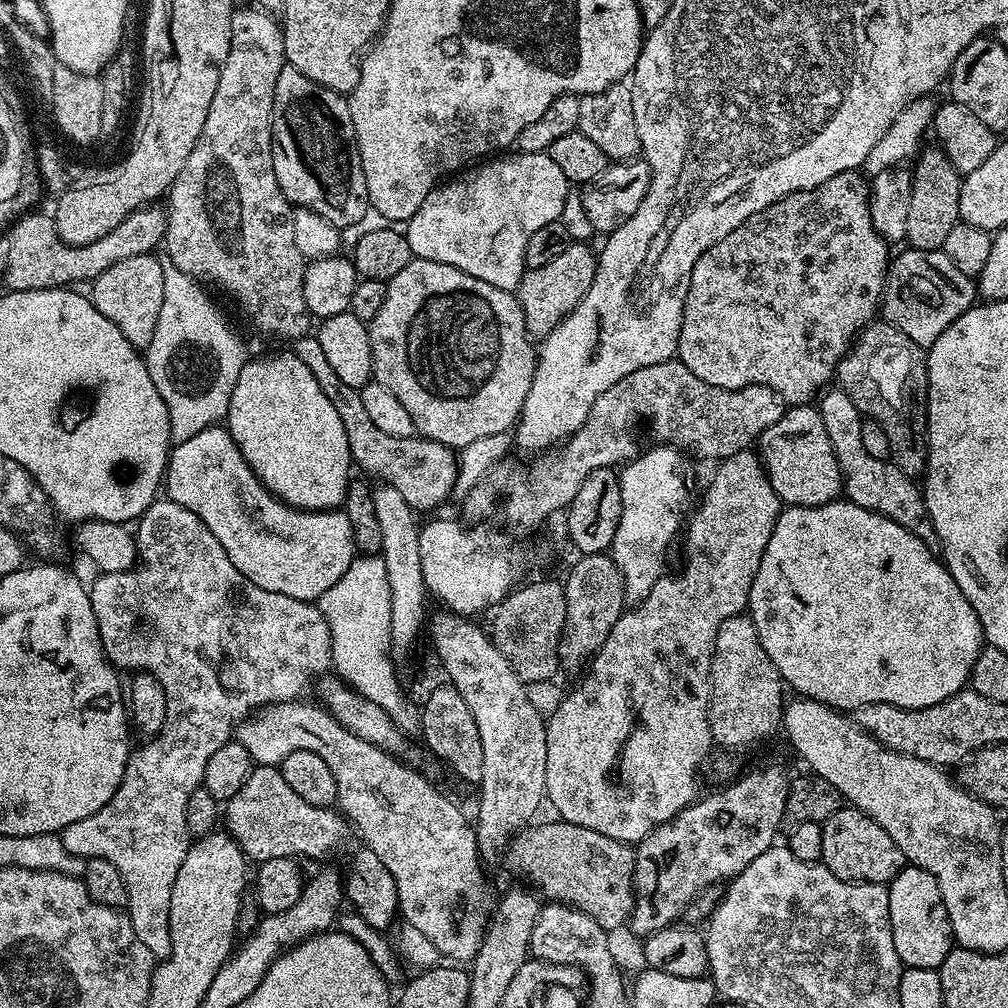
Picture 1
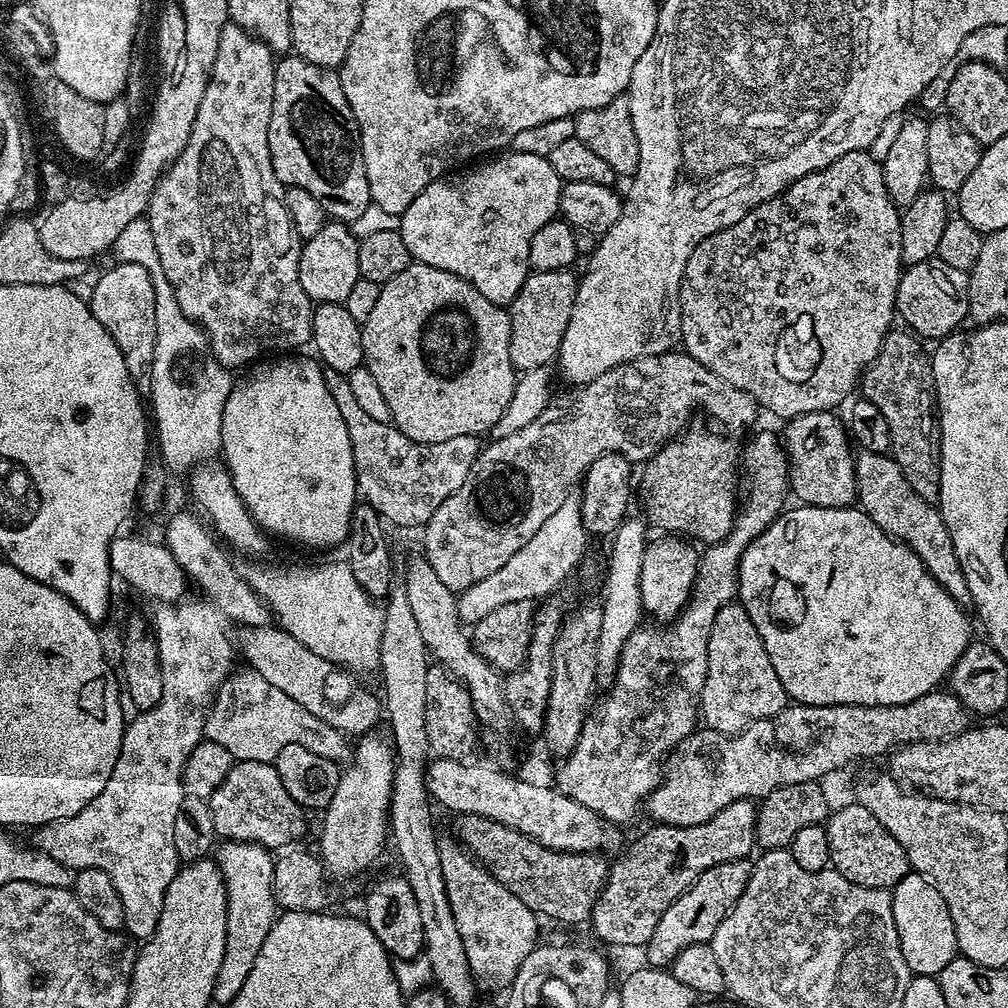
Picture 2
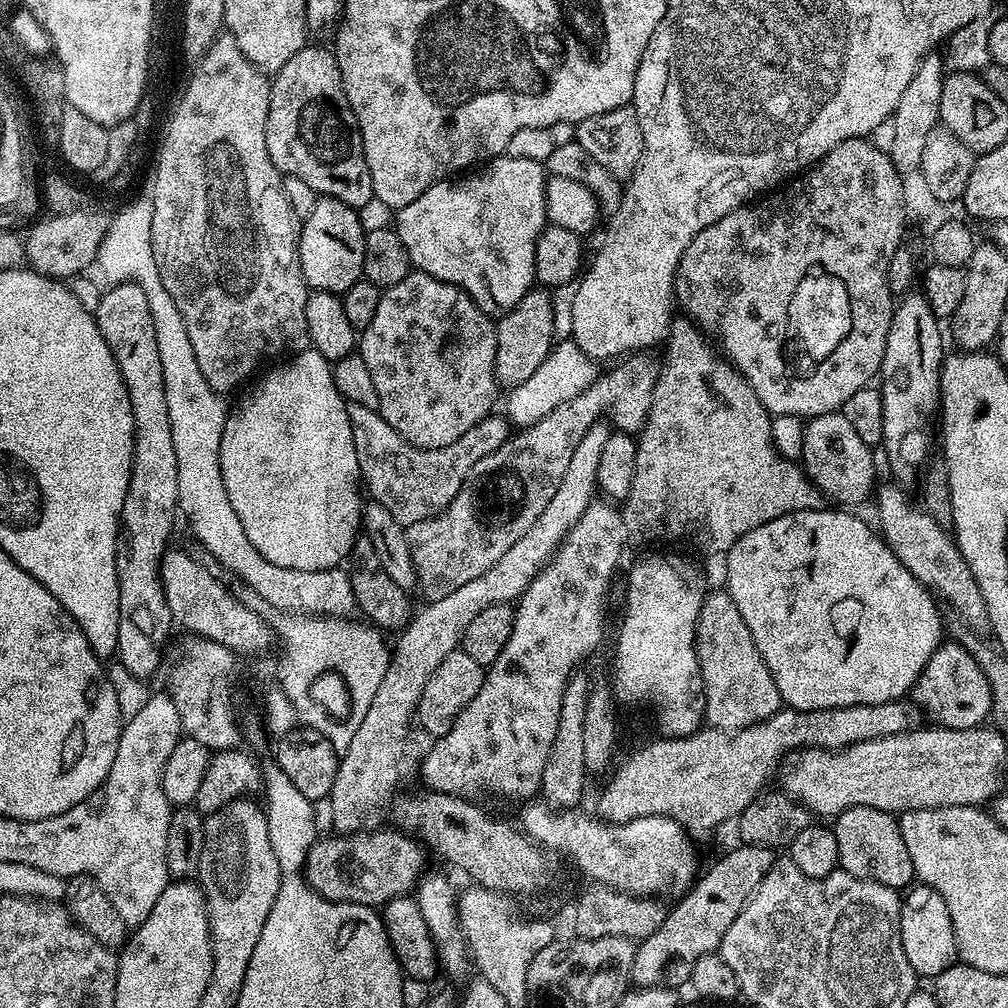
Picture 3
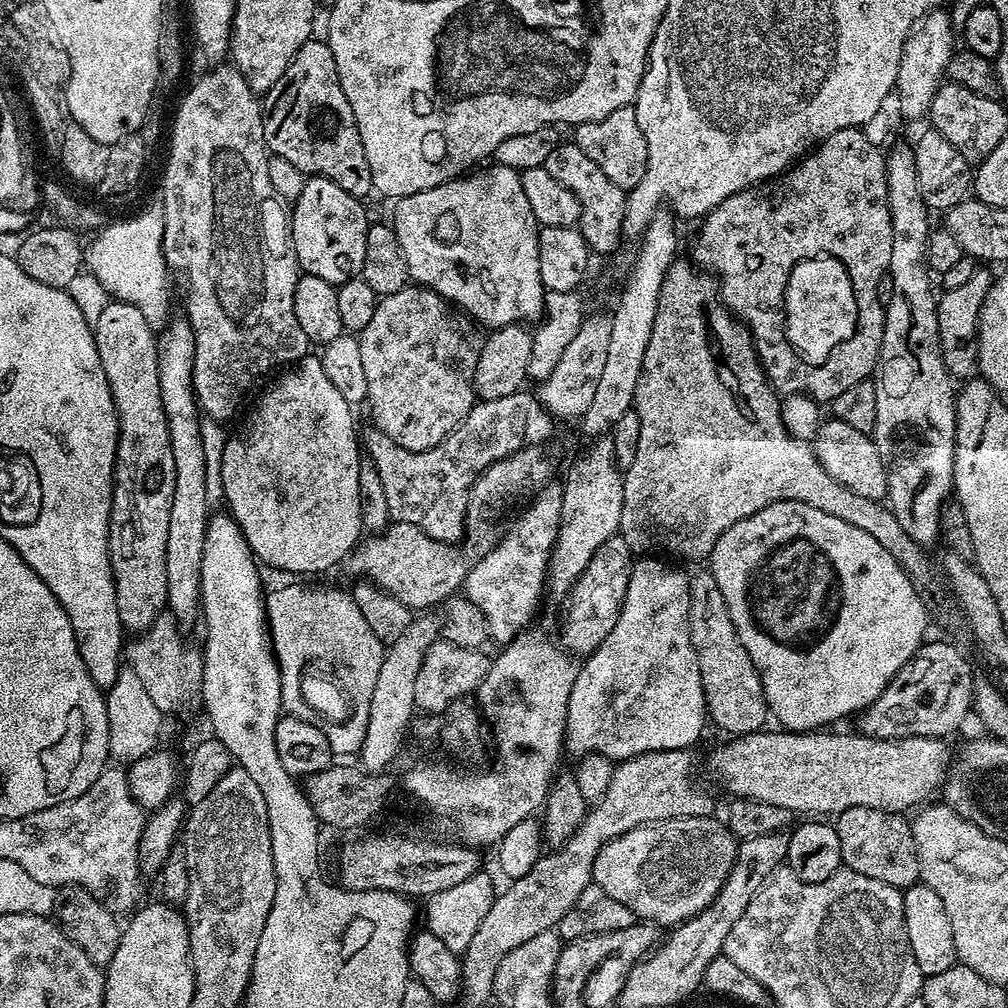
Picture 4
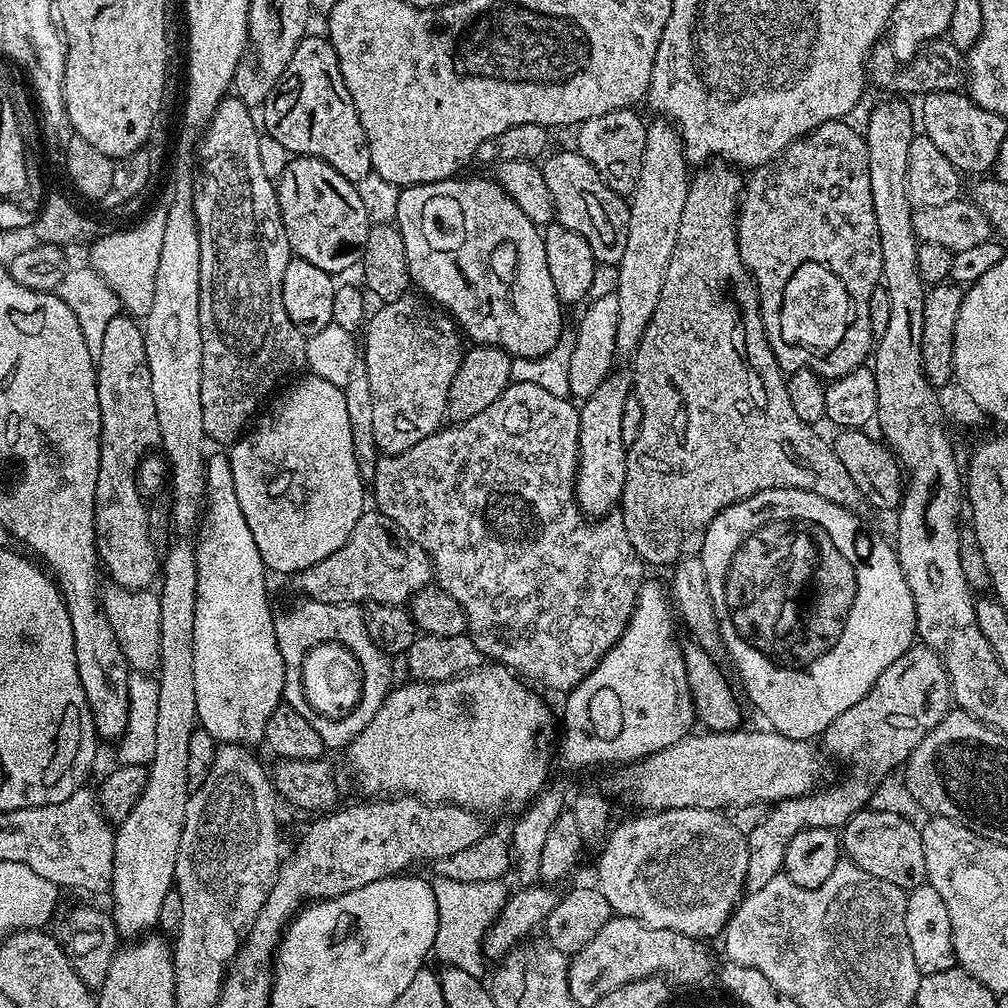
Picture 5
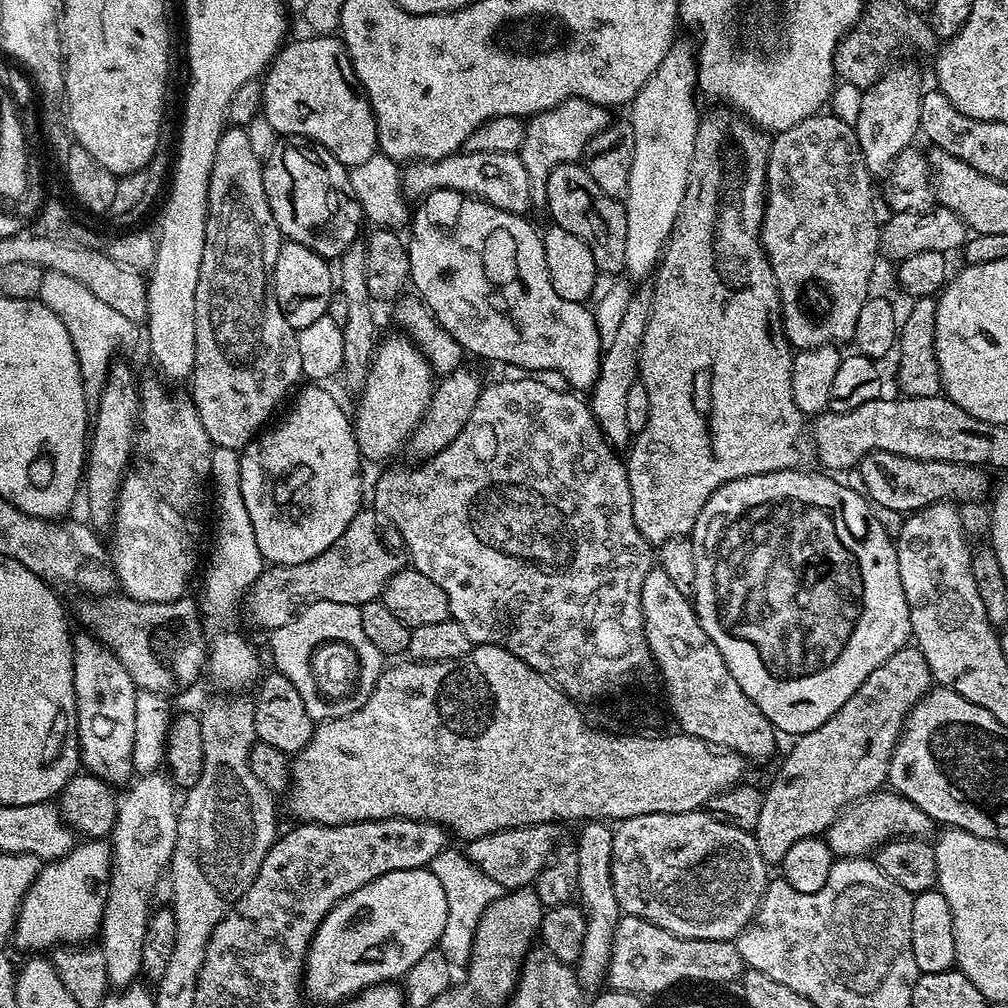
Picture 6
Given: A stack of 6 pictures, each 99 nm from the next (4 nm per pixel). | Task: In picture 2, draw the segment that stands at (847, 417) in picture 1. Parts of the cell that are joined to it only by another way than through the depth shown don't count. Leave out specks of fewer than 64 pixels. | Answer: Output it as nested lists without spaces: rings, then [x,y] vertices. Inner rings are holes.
[[[860,450],[855,453],[855,457],[856,498],[862,511],[887,536],[901,540],[907,548],[914,550],[914,554],[918,554],[922,566],[926,566],[926,570],[934,578],[934,582],[938,582],[938,586],[942,586],[942,590],[946,590],[946,594],[950,594],[950,598],[954,598],[954,602],[958,602],[962,606],[971,605],[972,595],[970,594],[970,586],[966,586],[966,574],[962,574],[962,566],[958,562],[958,554],[954,554],[954,542],[950,542],[950,530],[946,530],[946,522],[942,522],[939,507],[926,502],[926,498],[920,497],[910,487],[910,482],[906,482],[902,470],[898,466],[898,462],[894,462],[891,455],[882,452],[866,452]]]

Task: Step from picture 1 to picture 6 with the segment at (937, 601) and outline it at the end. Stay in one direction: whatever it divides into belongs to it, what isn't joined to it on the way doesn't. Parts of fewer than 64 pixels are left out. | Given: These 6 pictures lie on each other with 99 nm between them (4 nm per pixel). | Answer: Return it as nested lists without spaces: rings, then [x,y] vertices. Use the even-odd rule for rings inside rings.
[[[782,470],[781,472],[767,472],[754,474],[746,478],[731,480],[721,484],[710,494],[706,506],[698,514],[690,533],[694,546],[694,590],[692,596],[696,606],[696,613],[700,619],[702,630],[710,634],[710,642],[718,646],[730,674],[734,674],[734,682],[742,686],[746,698],[766,714],[777,733],[789,732],[789,737],[795,738],[822,726],[890,654],[909,643],[912,635],[910,626],[910,610],[906,606],[906,594],[902,590],[902,578],[898,578],[898,558],[896,545],[888,529],[878,522],[873,505],[863,491],[848,487],[847,483],[835,480],[835,475],[809,470]]]

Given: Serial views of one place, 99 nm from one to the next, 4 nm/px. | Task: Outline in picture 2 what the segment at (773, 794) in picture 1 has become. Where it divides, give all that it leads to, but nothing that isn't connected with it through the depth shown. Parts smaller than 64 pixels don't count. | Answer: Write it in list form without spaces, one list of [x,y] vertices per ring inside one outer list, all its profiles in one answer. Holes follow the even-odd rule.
[[[750,800],[730,802],[726,810],[718,810],[710,822],[702,822],[698,826],[670,826],[657,823],[656,828],[644,832],[636,840],[636,845],[625,851],[617,864],[613,863],[608,870],[608,880],[596,899],[592,911],[590,927],[592,932],[604,944],[617,944],[620,948],[643,949],[650,942],[650,934],[654,934],[654,926],[666,914],[666,910],[686,889],[694,883],[710,866],[718,866],[722,862],[743,860],[748,851],[756,844],[756,810],[757,805]]]

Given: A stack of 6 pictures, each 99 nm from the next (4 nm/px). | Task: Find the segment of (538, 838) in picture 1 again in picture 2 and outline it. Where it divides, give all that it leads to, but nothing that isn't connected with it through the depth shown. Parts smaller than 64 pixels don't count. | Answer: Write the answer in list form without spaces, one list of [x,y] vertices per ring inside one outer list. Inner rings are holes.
[[[465,816],[457,819],[455,839],[459,840],[474,859],[510,894],[514,894],[541,917],[561,920],[564,924],[580,924],[591,921],[596,899],[608,880],[609,861],[595,852],[559,852],[550,850],[534,838],[481,816]]]

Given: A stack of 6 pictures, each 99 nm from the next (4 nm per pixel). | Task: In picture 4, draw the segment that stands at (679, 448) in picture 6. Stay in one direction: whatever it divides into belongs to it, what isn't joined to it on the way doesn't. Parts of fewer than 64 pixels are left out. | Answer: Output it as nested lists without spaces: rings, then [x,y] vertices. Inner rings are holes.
[[[673,259],[672,264],[666,270],[666,278],[662,282],[662,290],[658,294],[658,310],[654,314],[654,330],[650,330],[650,343],[647,344],[646,354],[642,358],[642,374],[638,374],[636,383],[634,411],[638,414],[640,423],[638,454],[634,454],[634,462],[630,462],[630,466],[623,473],[624,497],[622,498],[622,518],[618,533],[626,542],[628,549],[634,554],[655,554],[657,557],[671,558],[676,562],[684,562],[680,560],[707,561],[712,555],[718,538],[722,538],[722,534],[726,534],[726,530],[730,530],[730,526],[734,526],[734,522],[742,522],[742,518],[750,518],[750,514],[758,514],[758,510],[762,510],[774,502],[783,500],[806,502],[806,506],[814,506],[826,514],[831,514],[833,518],[842,518],[842,522],[850,522],[850,526],[858,526],[858,530],[866,530],[866,534],[870,534],[870,538],[878,541],[882,550],[886,550],[886,554],[890,554],[890,558],[894,558],[894,562],[898,562],[898,566],[902,566],[902,570],[906,574],[906,578],[910,578],[918,598],[922,598],[922,606],[928,612],[929,617],[935,623],[937,620],[944,628],[961,627],[964,624],[964,615],[958,602],[948,591],[948,585],[942,579],[937,565],[935,568],[931,558],[924,553],[927,551],[921,545],[915,544],[910,538],[910,534],[906,534],[906,530],[902,530],[898,518],[894,518],[891,507],[879,500],[862,498],[862,494],[854,494],[854,490],[834,482],[834,478],[830,478],[830,474],[826,474],[826,470],[822,470],[818,458],[812,452],[811,443],[794,438],[788,433],[786,426],[782,426],[781,397],[772,388],[760,359],[756,355],[756,343],[752,341],[751,332],[747,326],[732,315],[732,311],[720,299],[720,285],[717,277],[707,270],[701,270],[694,266],[691,259],[680,259]]]

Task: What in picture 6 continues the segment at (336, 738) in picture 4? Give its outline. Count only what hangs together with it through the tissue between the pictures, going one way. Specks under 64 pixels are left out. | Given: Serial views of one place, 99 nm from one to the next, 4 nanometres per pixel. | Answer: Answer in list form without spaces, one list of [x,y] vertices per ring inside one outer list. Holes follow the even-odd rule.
[[[314,602],[303,608],[293,620],[286,622],[286,626],[271,629],[269,636],[272,636],[268,644],[272,647],[272,660],[276,663],[273,664],[275,671],[281,672],[286,678],[290,678],[290,682],[294,682],[294,690],[298,690],[303,704],[306,705],[306,714],[310,714],[313,722],[337,720],[348,716],[351,712],[356,712],[370,698],[381,672],[386,667],[386,658],[372,645],[370,638],[366,638],[362,630],[362,614],[355,604]],[[328,636],[351,641],[359,649],[360,656],[364,656],[364,688],[360,688],[359,695],[352,700],[341,704],[324,704],[323,700],[316,696],[312,677],[309,676],[309,659],[314,654],[312,644],[325,640]]]

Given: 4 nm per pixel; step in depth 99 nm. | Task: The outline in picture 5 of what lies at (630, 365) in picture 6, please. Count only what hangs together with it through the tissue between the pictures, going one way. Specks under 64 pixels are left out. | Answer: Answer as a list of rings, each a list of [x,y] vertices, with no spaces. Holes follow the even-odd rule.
[[[613,370],[600,386],[579,405],[578,418],[578,466],[576,467],[576,505],[588,518],[599,518],[608,515],[619,505],[620,495],[626,486],[626,462],[628,449],[622,442],[622,410],[626,398],[633,395],[631,371]]]

